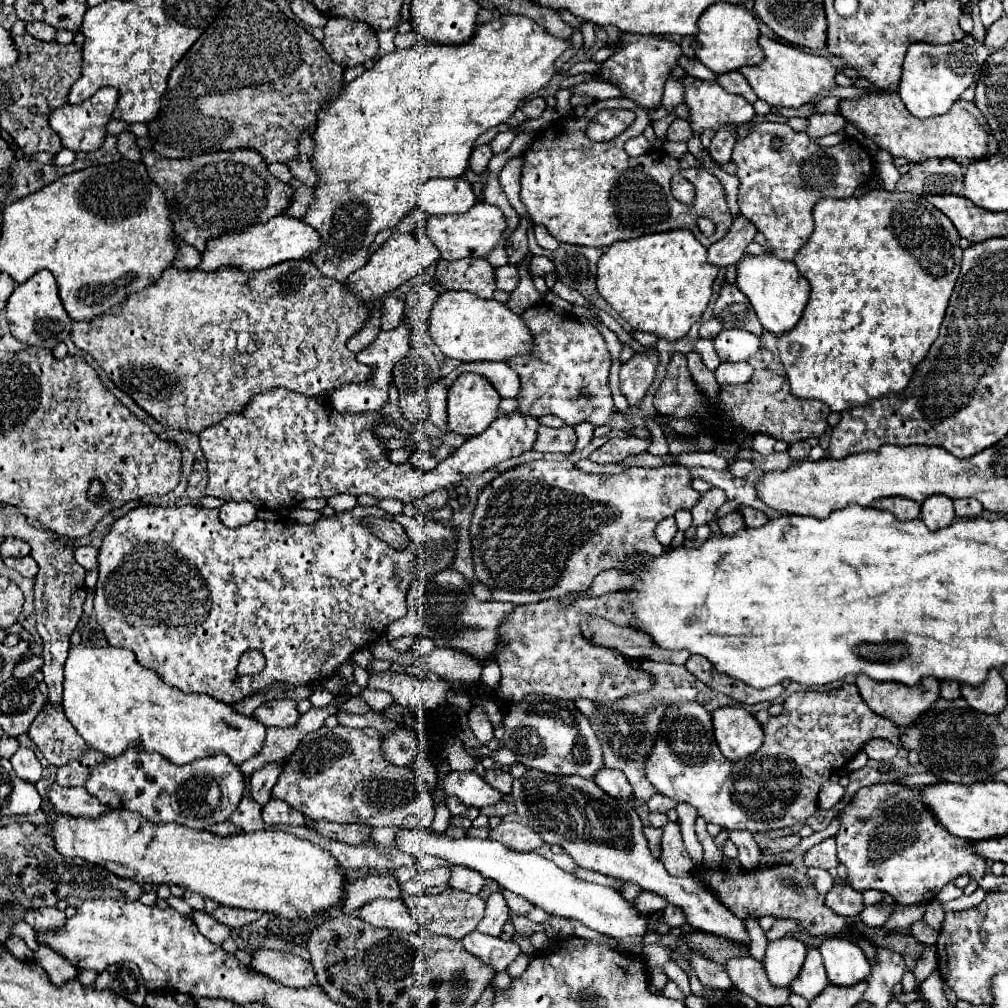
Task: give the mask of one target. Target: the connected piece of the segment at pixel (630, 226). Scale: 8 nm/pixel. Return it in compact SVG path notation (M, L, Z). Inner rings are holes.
M630 101L630 109L636 109L634 123L620 133L620 137L606 143L588 139L586 123L590 119L590 111L580 121L566 117L554 125L554 131L550 127L550 131L538 133L522 157L524 165L520 179L520 199L532 221L544 225L558 241L588 247L610 247L620 239L634 239L670 229L690 229L706 247L722 239L734 221L728 211L722 183L708 171L690 167L686 169L686 179L696 187L696 201L692 207L676 201L670 193L670 179L680 171L678 159L662 151L648 151L640 157L630 157L624 151L624 143L640 135L650 125L646 109L640 109L634 101ZM698 217L708 217L716 225L712 237L704 237L700 233L696 225Z

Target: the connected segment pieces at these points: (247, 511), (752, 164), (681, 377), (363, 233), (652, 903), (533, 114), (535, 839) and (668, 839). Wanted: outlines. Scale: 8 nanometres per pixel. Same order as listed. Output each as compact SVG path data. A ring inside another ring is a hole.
M228 501L220 507L220 521L226 527L242 527L242 525L252 523L256 519L256 513L258 513L258 509L254 505Z
M760 123L760 125L756 125L748 137L736 141L732 161L738 165L736 177L740 179L740 187L738 187L740 213L746 219L750 219L758 231L764 233L764 237L770 245L770 253L782 261L794 261L800 247L804 247L804 243L810 239L812 229L814 229L812 209L818 199L822 199L822 197L834 197L834 199L852 197L856 187L868 183L874 175L872 159L856 141L846 139L834 147L822 147L814 139L810 139L806 133L794 131L788 123ZM774 135L782 137L780 151L776 151L772 147Z
M674 353L664 381L660 383L658 391L654 393L654 409L660 415L670 415L676 419L696 419L710 427L716 441L744 441L756 435L770 435L776 439L786 441L788 445L808 439L820 437L828 423L826 417L830 415L830 407L816 399L798 399L790 393L790 385L786 377L780 377L770 371L754 371L752 381L742 385L722 385L716 401L708 399L698 385L694 383L688 367L686 355Z
M502 15L498 19L492 19L488 23L480 23L476 25L476 35L472 35L464 45L442 45L442 43L426 43L426 41L418 41L416 45L408 47L408 49L394 49L392 53L380 57L370 69L366 69L360 77L356 77L352 83L348 83L340 95L336 95L336 99L330 105L324 105L320 115L318 115L318 125L314 131L314 167L322 177L320 187L316 189L316 199L314 203L308 207L306 215L302 217L302 221L306 221L308 225L312 225L314 229L318 229L324 237L324 247L326 251L318 251L318 255L312 255L310 261L320 269L322 275L332 277L340 283L346 283L348 277L358 271L360 267L366 265L368 261L368 249L374 241L374 235L378 231L396 227L398 221L416 205L416 197L420 187L434 177L460 177L466 167L468 167L468 157L472 153L474 141L486 133L492 127L498 127L500 123L506 123L510 119L510 115L520 107L520 101L530 97L532 93L540 91L556 73L556 61L558 57L572 47L572 39L560 39L560 37L552 37L550 33L546 33L546 29L542 29L540 25L536 25L536 21L528 19L528 17L520 17L520 15Z
M642 891L642 893L636 897L634 905L636 905L636 909L638 909L640 913L648 915L648 911L650 911L650 913L656 913L656 911L664 909L664 907L668 905L668 901L664 901L664 897L656 897L656 893L646 893L646 891Z
M542 97L528 99L528 101L522 105L522 113L524 113L528 119L536 119L536 117L540 117L544 109L546 109L546 101L544 101Z
M502 821L498 827L490 829L488 839L500 841L502 845L508 845L508 849L516 849L520 853L534 851L542 845L542 837L534 829L516 821Z
M668 821L668 825L664 827L664 835L662 835L662 855L660 861L664 863L666 871L678 877L690 875L692 873L692 859L684 847L682 835L680 835L680 827L678 823Z

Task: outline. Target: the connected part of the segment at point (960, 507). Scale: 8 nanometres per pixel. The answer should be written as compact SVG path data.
M956 499L954 509L958 517L978 517L984 509L976 499Z

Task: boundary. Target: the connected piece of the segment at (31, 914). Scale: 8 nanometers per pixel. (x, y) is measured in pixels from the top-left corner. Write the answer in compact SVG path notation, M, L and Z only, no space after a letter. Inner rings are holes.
M44 907L44 909L30 909L26 913L26 923L30 923L36 931L52 931L64 925L66 915L64 911L58 911L56 907Z

